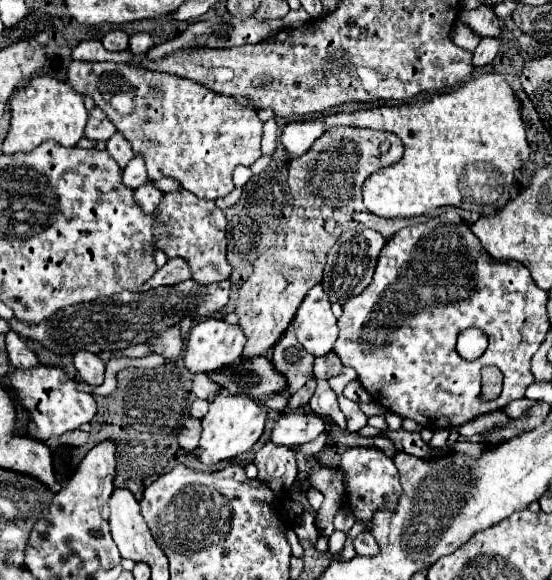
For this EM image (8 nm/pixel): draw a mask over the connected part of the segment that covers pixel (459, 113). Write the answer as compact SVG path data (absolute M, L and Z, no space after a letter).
M483 74L449 93L435 93L430 99L405 102L405 104L369 104L353 112L321 114L311 120L289 122L283 128L281 144L289 156L301 156L309 146L333 126L363 126L389 130L399 136L405 144L403 158L389 166L373 172L363 184L363 202L369 212L383 218L405 218L431 214L439 206L461 206L465 210L479 210L481 214L495 212L509 200L509 186L513 184L513 172L529 158L531 150L525 140L525 124L521 120L520 101L515 98L513 88L501 74Z

